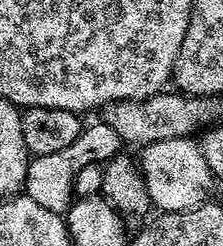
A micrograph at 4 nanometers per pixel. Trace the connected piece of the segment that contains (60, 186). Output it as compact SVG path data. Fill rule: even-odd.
M101 119L96 125L84 124L81 135L77 135L74 143L69 143L62 151L52 151L50 155L34 155L27 162L27 175L23 189L33 203L45 207L48 211L63 215L70 209L72 201L76 200L75 180L83 168L90 165L103 165L116 160L120 156L119 148L124 148L124 141L119 138L113 127L106 125Z

